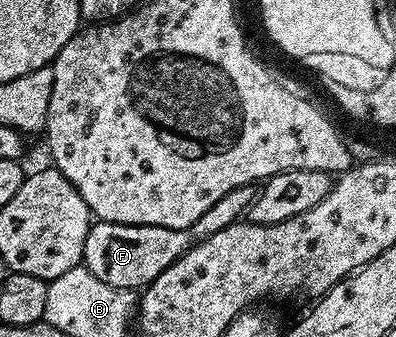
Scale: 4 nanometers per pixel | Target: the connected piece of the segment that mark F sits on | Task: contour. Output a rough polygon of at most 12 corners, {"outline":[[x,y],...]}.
{"outline":[[95,220],[86,269],[141,291],[190,250],[187,230]]}

